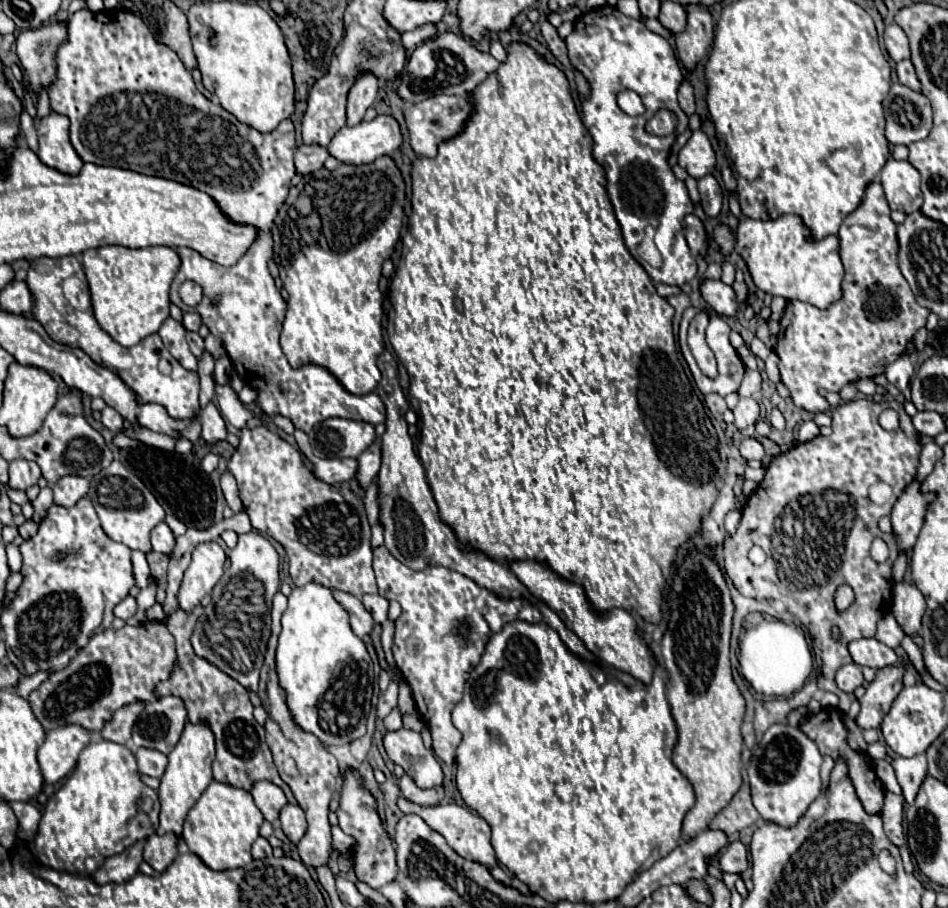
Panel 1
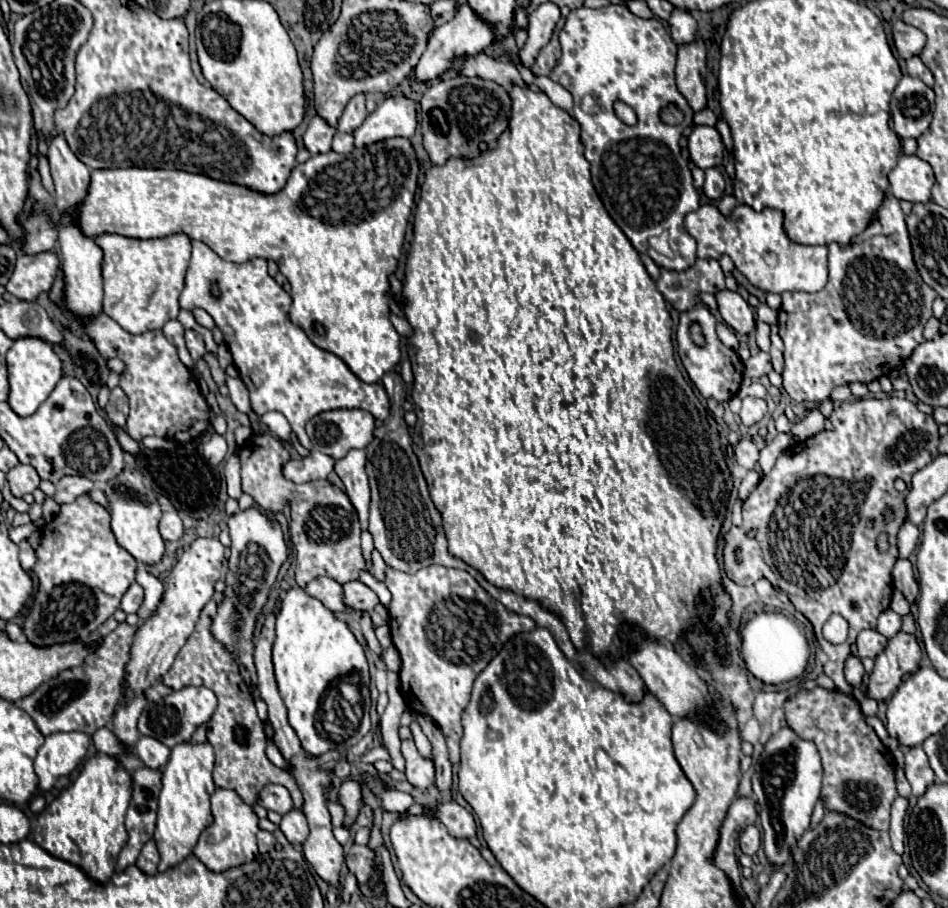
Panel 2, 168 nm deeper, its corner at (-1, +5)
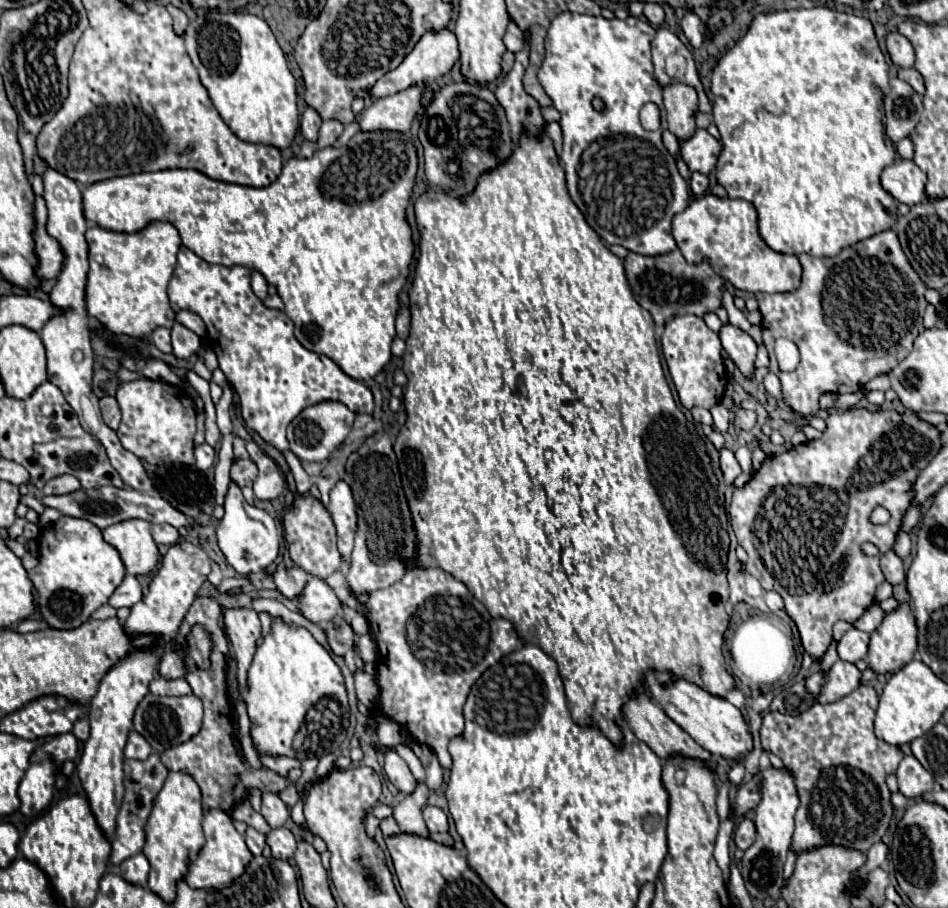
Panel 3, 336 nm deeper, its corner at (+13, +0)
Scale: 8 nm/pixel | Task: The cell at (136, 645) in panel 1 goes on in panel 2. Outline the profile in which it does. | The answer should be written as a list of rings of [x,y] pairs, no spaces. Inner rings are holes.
[[[120,623],[112,633],[104,637],[102,647],[86,657],[80,667],[62,671],[56,679],[40,685],[32,695],[20,701],[20,707],[34,719],[34,725],[42,735],[52,735],[58,731],[84,731],[92,735],[96,729],[110,723],[114,707],[122,697],[122,681],[126,677],[126,663],[136,627]]]

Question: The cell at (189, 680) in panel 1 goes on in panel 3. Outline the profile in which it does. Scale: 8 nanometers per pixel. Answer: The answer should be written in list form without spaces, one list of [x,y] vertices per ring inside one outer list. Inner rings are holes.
[[[198,596],[188,610],[178,636],[176,636],[176,646],[174,650],[168,650],[158,666],[158,674],[166,680],[178,680],[184,678],[194,696],[198,696],[204,702],[204,724],[202,730],[190,738],[188,742],[168,748],[162,752],[162,762],[168,770],[182,770],[188,772],[196,784],[202,790],[202,804],[204,808],[222,808],[224,812],[232,812],[234,804],[244,800],[248,796],[250,788],[258,788],[260,792],[272,792],[280,794],[290,786],[290,780],[286,776],[280,776],[272,772],[270,768],[252,768],[246,758],[240,754],[240,748],[234,742],[234,726],[232,726],[232,704],[228,700],[228,690],[226,690],[226,652],[228,652],[228,638],[220,626],[222,618],[222,606],[212,598],[212,596]],[[196,624],[202,624],[206,634],[212,640],[212,652],[210,652],[210,666],[208,668],[196,668],[188,670],[186,668],[186,650],[188,650],[188,638],[190,632]]]

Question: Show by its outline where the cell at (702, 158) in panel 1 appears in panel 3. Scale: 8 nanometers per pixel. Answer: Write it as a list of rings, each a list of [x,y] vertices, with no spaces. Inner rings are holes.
[[[696,130],[690,138],[680,140],[680,156],[692,172],[710,174],[720,156],[720,144],[706,130]]]

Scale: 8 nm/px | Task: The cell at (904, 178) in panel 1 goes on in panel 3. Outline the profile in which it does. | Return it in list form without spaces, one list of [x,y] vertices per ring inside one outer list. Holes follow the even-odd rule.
[[[898,160],[882,172],[882,188],[908,206],[924,200],[926,174],[912,160]]]

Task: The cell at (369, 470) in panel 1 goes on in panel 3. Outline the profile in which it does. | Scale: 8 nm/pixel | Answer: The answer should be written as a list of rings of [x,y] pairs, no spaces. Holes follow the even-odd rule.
[[[338,480],[336,486],[330,490],[328,510],[336,524],[338,550],[342,558],[350,564],[350,552],[352,552],[354,532],[356,532],[356,504],[354,504],[350,486],[344,480]]]

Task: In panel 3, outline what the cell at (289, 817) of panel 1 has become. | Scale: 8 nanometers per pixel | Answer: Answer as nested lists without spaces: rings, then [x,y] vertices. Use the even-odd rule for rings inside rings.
[[[284,826],[270,830],[266,834],[266,844],[270,846],[272,856],[282,858],[282,860],[292,858],[294,850],[296,850],[296,838],[294,838],[294,834],[288,828],[284,828]]]

